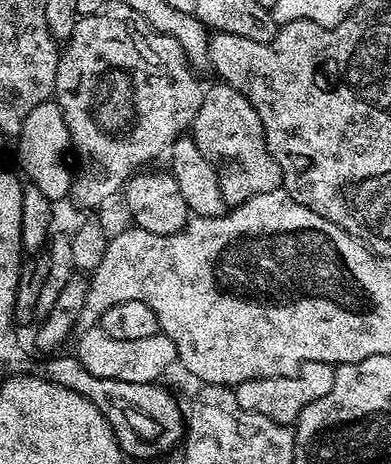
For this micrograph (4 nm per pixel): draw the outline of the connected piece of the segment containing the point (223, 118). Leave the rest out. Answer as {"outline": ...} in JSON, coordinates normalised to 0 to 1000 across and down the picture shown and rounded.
{"outline":[[[552,183],[524,194],[519,224],[509,224],[509,241],[488,274],[488,293],[499,302],[499,310],[509,310],[509,328],[519,328],[519,336],[529,336],[529,345],[550,362],[550,379],[560,379],[560,414],[570,414],[578,446],[593,448],[621,440],[642,422],[721,407],[719,364],[714,353],[703,353],[703,345],[683,319],[662,241],[652,241],[652,233],[642,233],[632,207],[621,207],[621,198],[588,185]]]}

